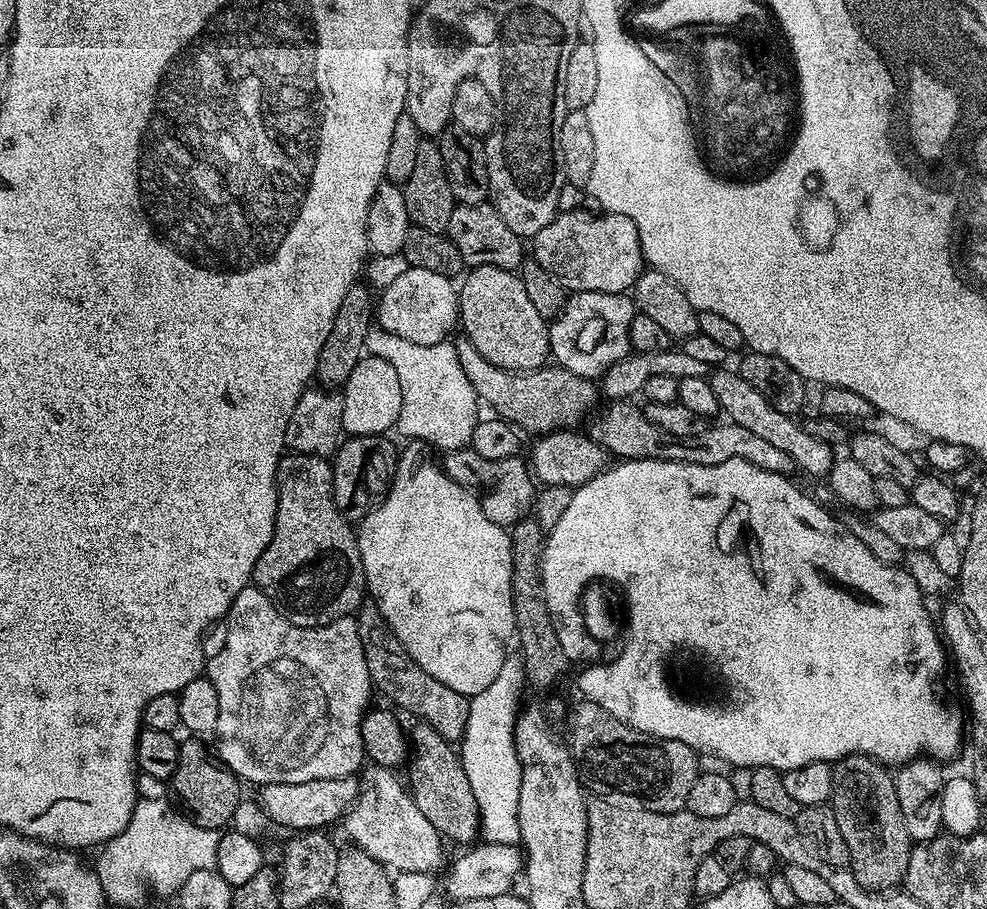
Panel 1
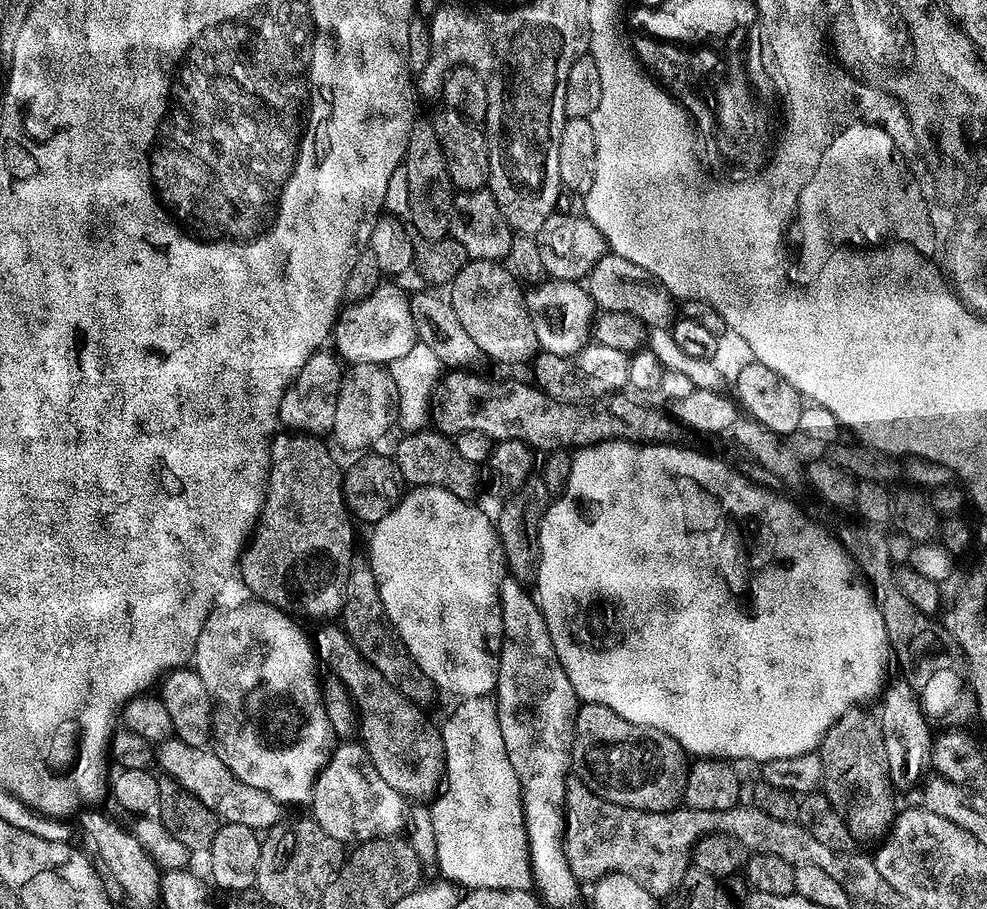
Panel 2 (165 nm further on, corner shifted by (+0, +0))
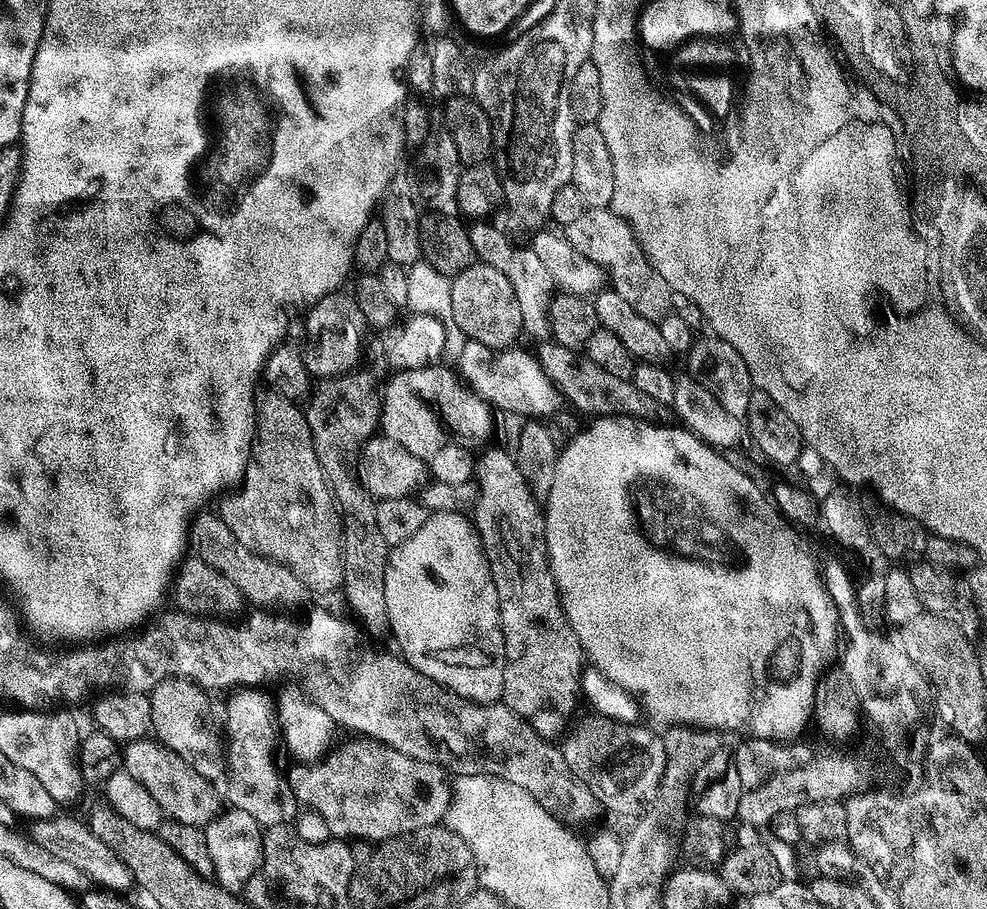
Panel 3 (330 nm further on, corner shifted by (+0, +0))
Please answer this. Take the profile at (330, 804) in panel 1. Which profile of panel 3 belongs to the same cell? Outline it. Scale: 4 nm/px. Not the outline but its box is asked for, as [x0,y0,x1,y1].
[122,738,222,826]

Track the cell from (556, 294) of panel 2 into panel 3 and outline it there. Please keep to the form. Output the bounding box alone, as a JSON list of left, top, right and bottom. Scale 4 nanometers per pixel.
[468,222,554,342]

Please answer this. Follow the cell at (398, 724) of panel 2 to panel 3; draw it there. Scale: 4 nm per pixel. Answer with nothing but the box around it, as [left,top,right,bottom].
[190,510,310,610]

